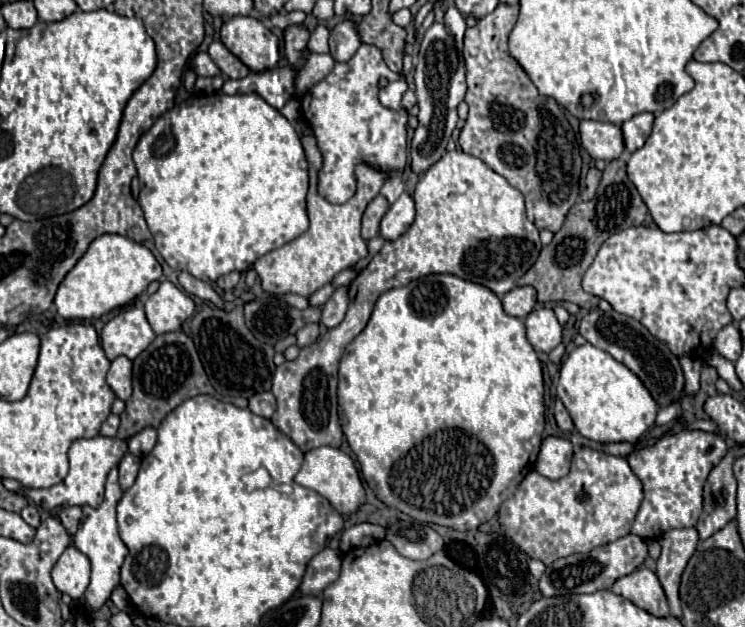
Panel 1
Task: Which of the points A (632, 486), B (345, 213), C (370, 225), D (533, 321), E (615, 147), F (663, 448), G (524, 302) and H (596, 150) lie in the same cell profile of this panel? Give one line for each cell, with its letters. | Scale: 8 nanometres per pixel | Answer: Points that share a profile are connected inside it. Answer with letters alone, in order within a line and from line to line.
A
B
C
D
E H
F
G

